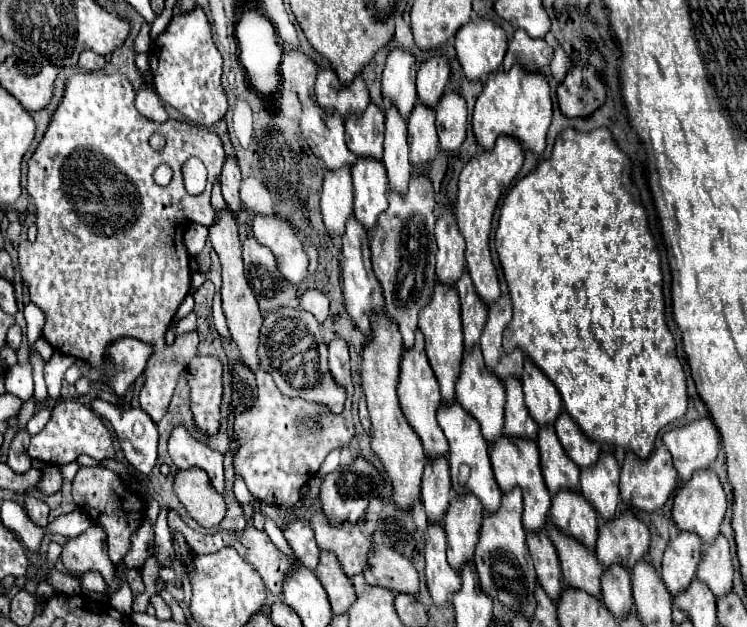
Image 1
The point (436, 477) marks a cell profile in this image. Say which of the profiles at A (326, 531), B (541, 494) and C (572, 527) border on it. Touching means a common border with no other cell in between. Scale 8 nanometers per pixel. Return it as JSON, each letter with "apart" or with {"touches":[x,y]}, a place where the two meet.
{"A":"apart","B":"apart","C":"apart"}

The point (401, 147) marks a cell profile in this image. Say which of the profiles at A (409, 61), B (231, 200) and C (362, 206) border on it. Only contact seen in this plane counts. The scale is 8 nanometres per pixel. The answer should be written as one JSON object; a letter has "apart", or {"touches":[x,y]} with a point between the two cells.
{"A":{"touches":[397,110]},"B":"apart","C":{"touches":[386,173]}}

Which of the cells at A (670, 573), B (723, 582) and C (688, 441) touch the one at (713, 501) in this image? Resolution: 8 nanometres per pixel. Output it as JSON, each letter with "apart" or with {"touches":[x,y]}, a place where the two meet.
{"A":{"touches":[692,533]},"B":{"touches":[712,540]},"C":{"touches":[694,473]}}

